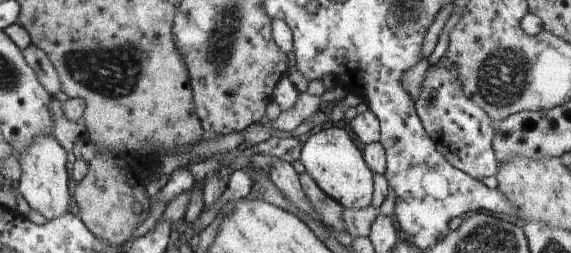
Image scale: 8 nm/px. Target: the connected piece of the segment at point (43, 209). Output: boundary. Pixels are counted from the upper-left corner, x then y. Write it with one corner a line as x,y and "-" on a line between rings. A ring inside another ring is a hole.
38,134
34,138
34,144
30,144
30,148
22,151
20,156
19,165
22,174
19,178
18,190
30,208
42,214
48,222
60,216
66,216
71,188
68,188
68,166
66,166
68,156
66,156
66,150
60,146
60,142
54,135

